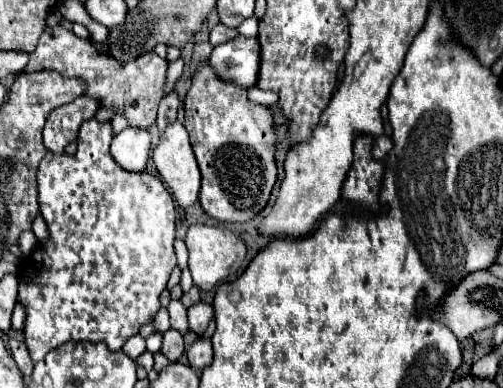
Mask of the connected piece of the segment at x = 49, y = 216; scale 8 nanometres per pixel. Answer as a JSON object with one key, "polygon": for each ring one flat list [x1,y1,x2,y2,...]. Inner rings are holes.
{"polygon":[[91,119,79,129,77,153,73,157,49,151,39,163,39,207,51,237,47,245,39,245,39,249,27,259,29,271,21,277,19,287,19,301,27,309,23,335,33,361,43,359,47,351,67,341,103,341,109,349,119,351,123,343,139,331,139,325,153,321,159,309,159,293,165,289,169,273,175,267,173,199,161,179,147,171,127,173,119,169,119,165,111,161,111,139,111,123],[139,237,147,237,147,251,139,251]]}

